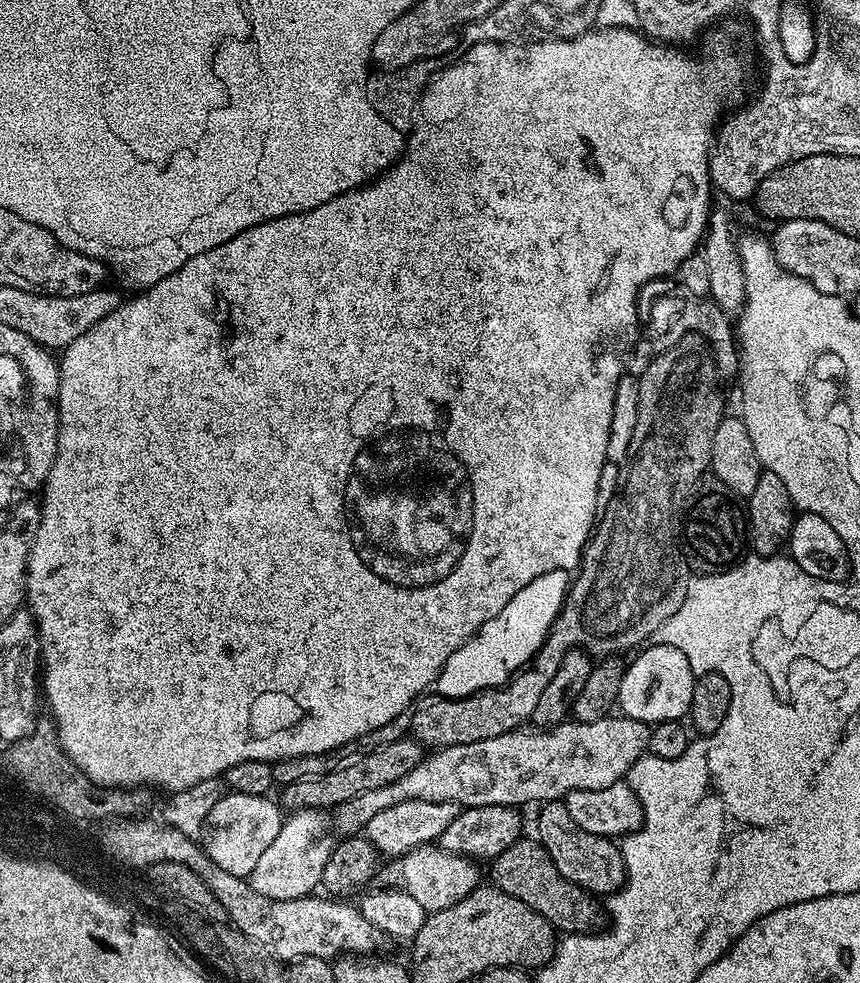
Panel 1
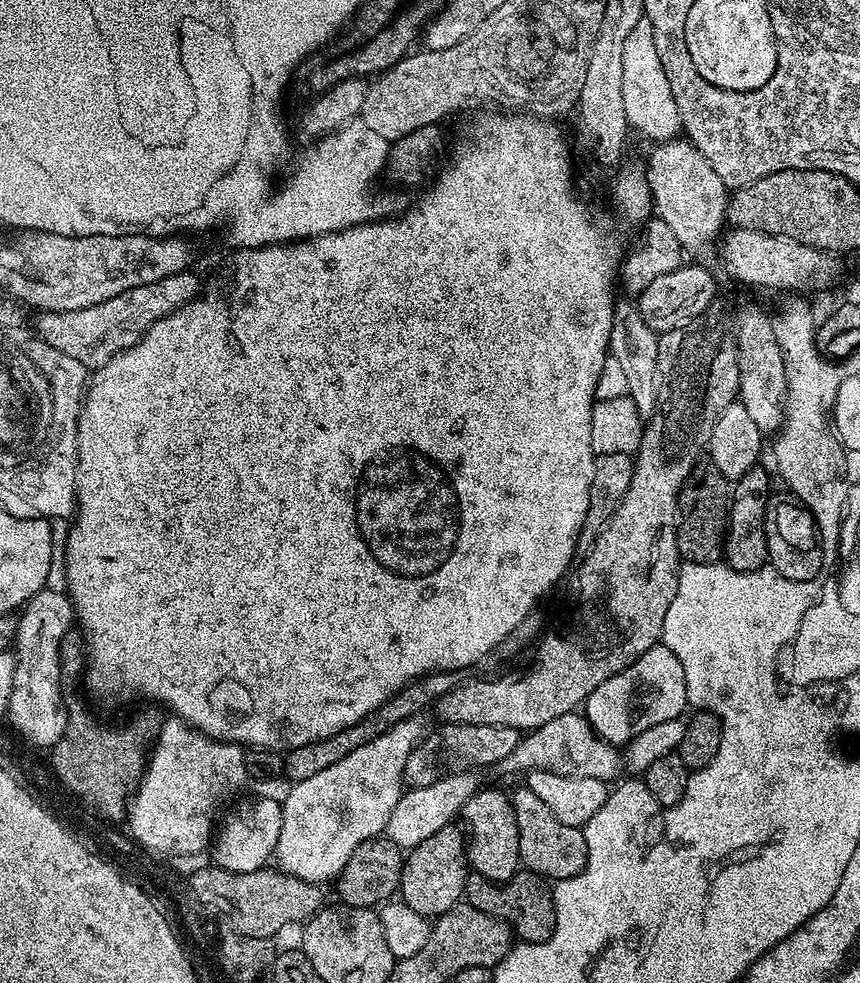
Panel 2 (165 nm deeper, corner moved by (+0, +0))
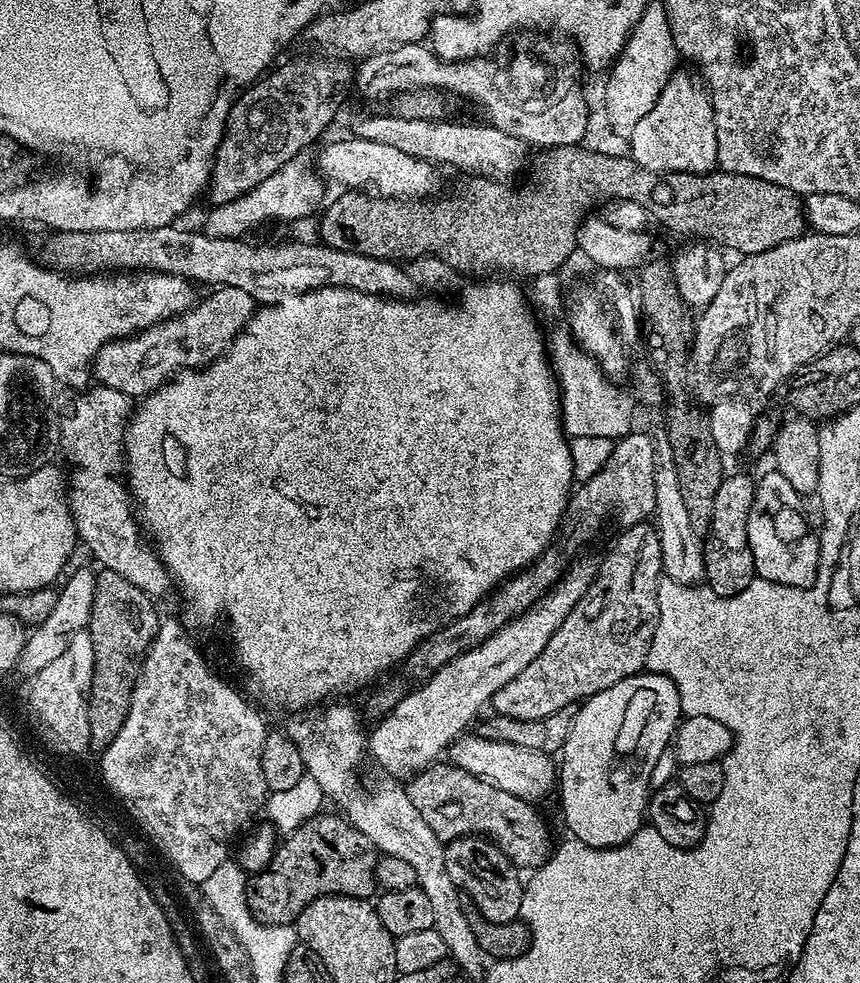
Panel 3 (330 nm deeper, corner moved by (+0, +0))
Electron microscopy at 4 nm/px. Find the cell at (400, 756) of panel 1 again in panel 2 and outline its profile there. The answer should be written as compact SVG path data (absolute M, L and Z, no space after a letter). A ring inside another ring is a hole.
M441 723L427 733L416 745L416 749L406 758L404 782L408 788L430 786L430 782L438 782L443 776L455 772L471 772L485 770L491 766L499 766L506 754L513 752L518 746L521 729L510 726L466 726L465 724Z

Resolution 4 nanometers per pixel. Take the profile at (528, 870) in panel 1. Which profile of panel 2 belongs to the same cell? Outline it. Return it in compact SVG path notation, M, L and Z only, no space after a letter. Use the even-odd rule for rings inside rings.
M520 870L508 881L496 883L487 880L478 872L469 871L464 883L463 899L478 910L507 922L513 933L526 944L546 942L552 936L552 931L556 929L556 907L552 888L545 877L537 876L535 872Z

